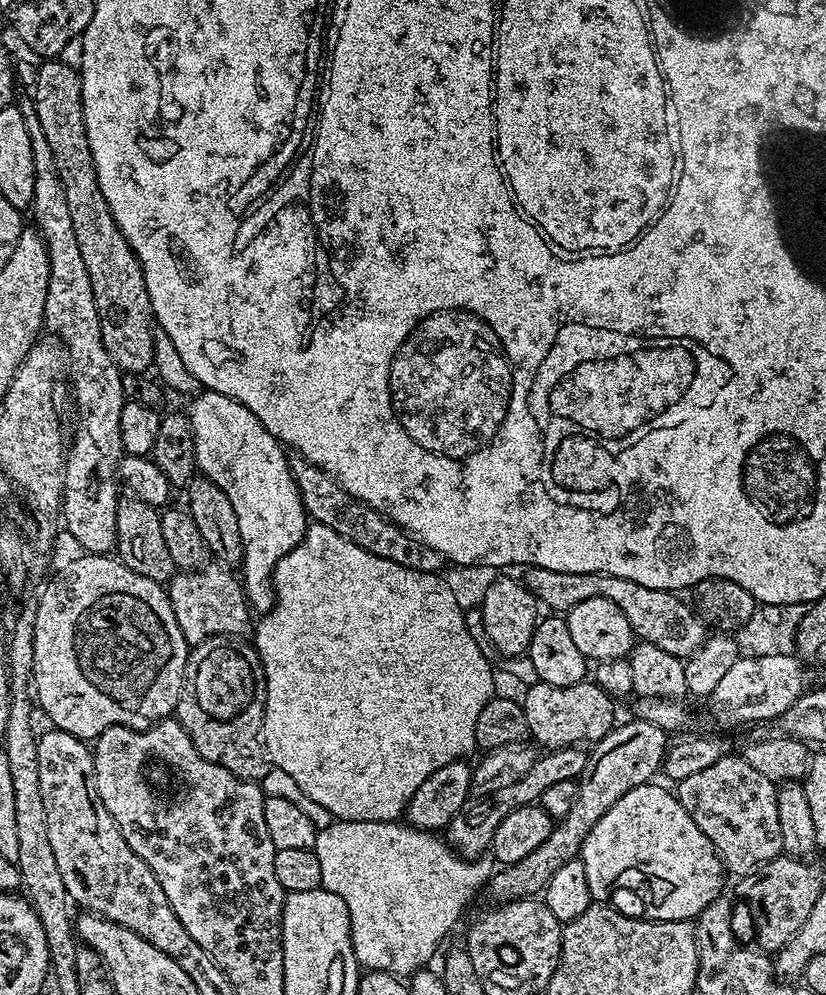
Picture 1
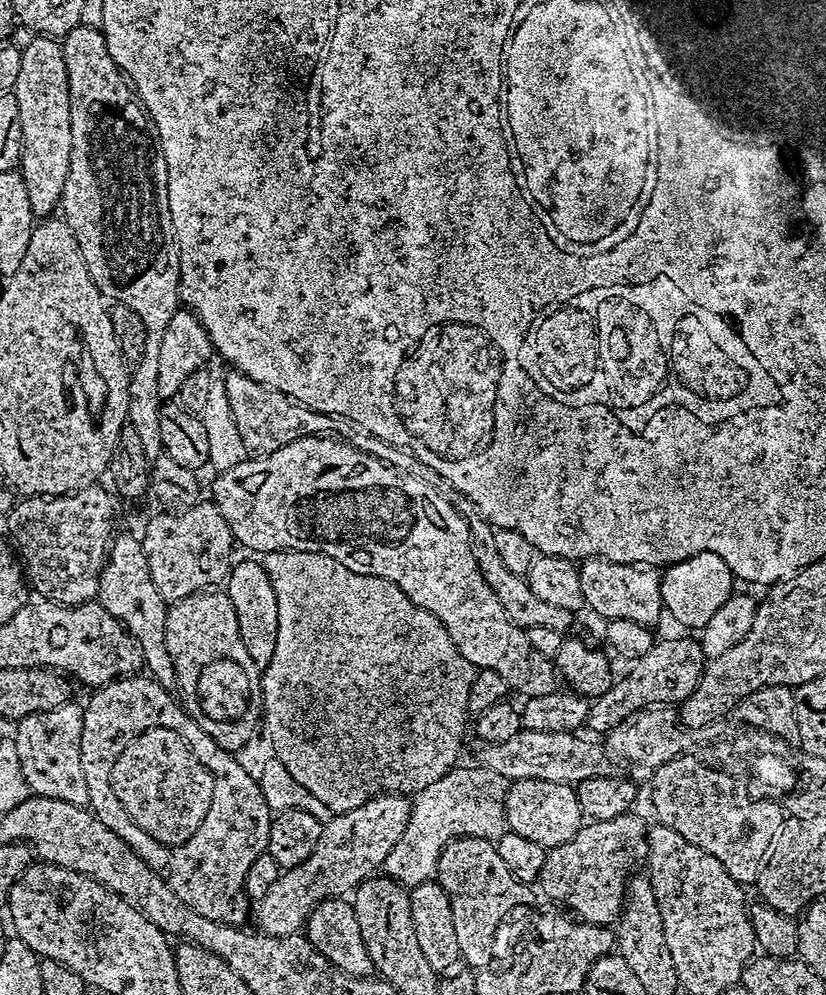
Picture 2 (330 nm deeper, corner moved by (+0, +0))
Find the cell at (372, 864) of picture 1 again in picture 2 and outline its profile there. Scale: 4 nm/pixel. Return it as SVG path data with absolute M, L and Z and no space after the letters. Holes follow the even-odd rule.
M457 766L438 778L438 782L430 782L430 786L415 793L412 813L402 830L402 838L394 842L394 850L390 850L383 867L383 871L405 889L410 890L436 876L442 850L452 840L473 836L495 842L504 835L505 781L487 771L479 771L471 772Z

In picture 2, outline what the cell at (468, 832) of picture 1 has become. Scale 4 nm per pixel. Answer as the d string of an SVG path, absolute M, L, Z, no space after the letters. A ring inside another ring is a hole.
M657 639L644 657L631 665L632 673L625 680L617 679L606 694L595 697L588 705L586 728L592 732L615 733L625 722L653 706L679 706L683 704L704 673L706 657L700 649L699 639L680 641Z

